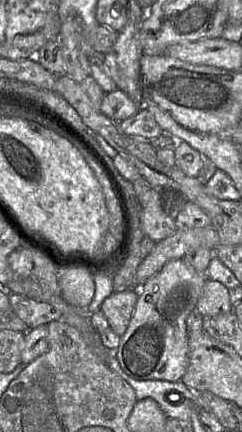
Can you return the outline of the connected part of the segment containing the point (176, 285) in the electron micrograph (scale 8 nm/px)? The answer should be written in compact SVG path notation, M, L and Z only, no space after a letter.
M176 259L167 262L140 287L129 325L113 351L128 376L136 380L181 380L188 364L186 319L196 308L206 280L206 274L197 272L183 259Z

